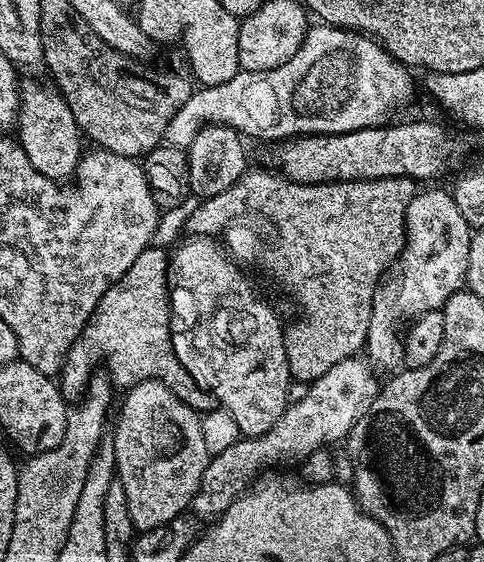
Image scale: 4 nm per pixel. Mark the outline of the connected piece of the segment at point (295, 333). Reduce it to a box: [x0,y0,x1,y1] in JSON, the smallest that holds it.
[187,169,417,385]

